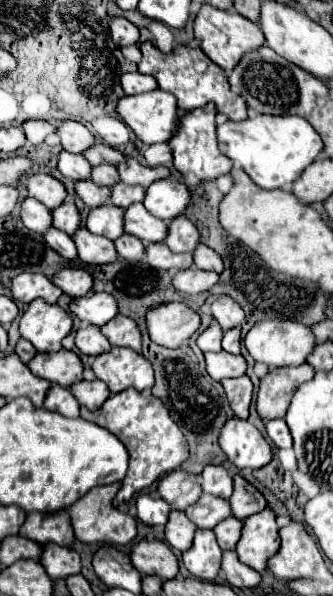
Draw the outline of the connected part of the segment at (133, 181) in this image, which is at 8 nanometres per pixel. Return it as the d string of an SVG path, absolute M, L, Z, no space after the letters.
M127 157L127 161L121 163L121 167L117 167L117 169L119 169L121 181L127 183L127 185L149 187L153 181L169 177L169 169L167 167L145 167L133 157Z

